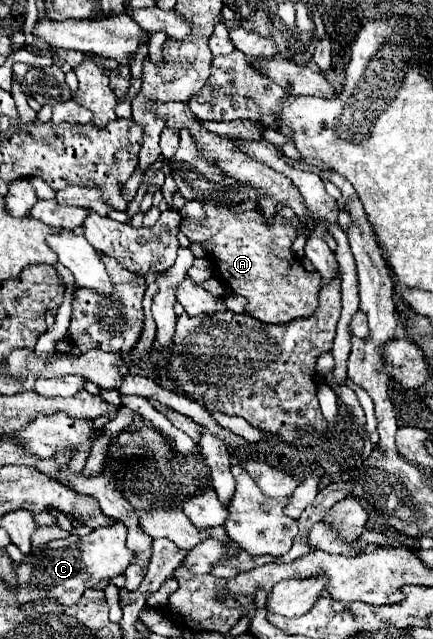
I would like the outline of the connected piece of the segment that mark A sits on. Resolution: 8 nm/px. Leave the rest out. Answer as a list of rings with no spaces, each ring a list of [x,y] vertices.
[[[204,204],[206,224],[194,224],[182,220],[180,230],[190,242],[200,242],[214,266],[214,272],[224,280],[234,294],[248,298],[248,314],[266,324],[284,324],[296,318],[308,318],[318,308],[316,294],[322,288],[322,280],[316,272],[306,272],[300,266],[298,256],[290,250],[298,230],[286,222],[282,212],[272,216],[272,224],[266,222],[258,210],[234,214],[228,208]]]

